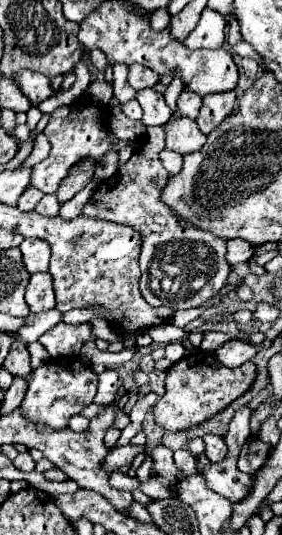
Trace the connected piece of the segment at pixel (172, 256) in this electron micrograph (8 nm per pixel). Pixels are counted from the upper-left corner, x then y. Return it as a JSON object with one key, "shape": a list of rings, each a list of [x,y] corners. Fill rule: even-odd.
{"shape":[[[152,126],[146,132],[146,144],[142,146],[140,152],[134,152],[126,164],[120,166],[120,170],[104,180],[98,190],[90,196],[86,206],[82,208],[82,216],[86,218],[98,218],[98,220],[108,220],[116,224],[130,226],[138,230],[142,236],[142,252],[140,252],[140,292],[142,296],[150,302],[150,306],[170,306],[172,310],[188,310],[188,308],[198,308],[206,302],[210,302],[214,296],[220,294],[220,290],[228,284],[230,276],[230,264],[226,260],[226,240],[218,238],[210,232],[198,230],[196,226],[184,222],[182,218],[174,216],[162,202],[160,202],[160,192],[168,180],[168,172],[164,170],[162,161],[158,157],[160,150],[164,149],[164,128],[162,126]]]}

